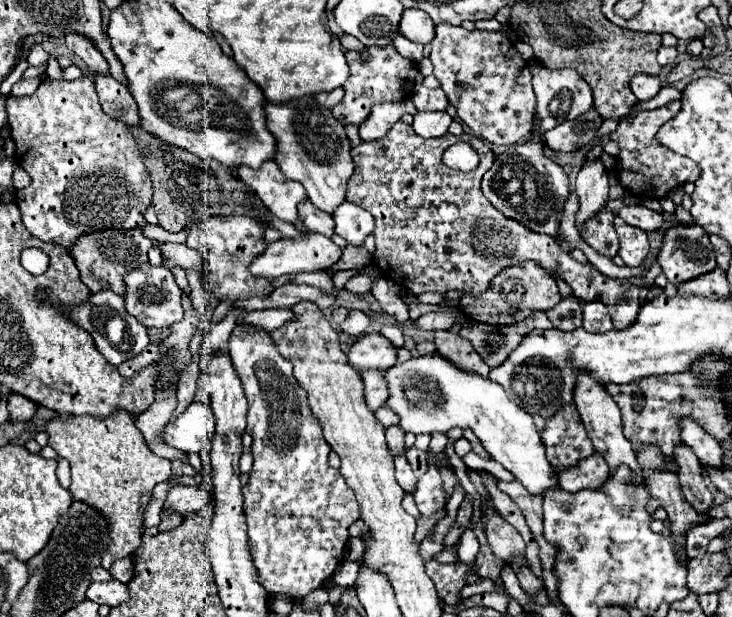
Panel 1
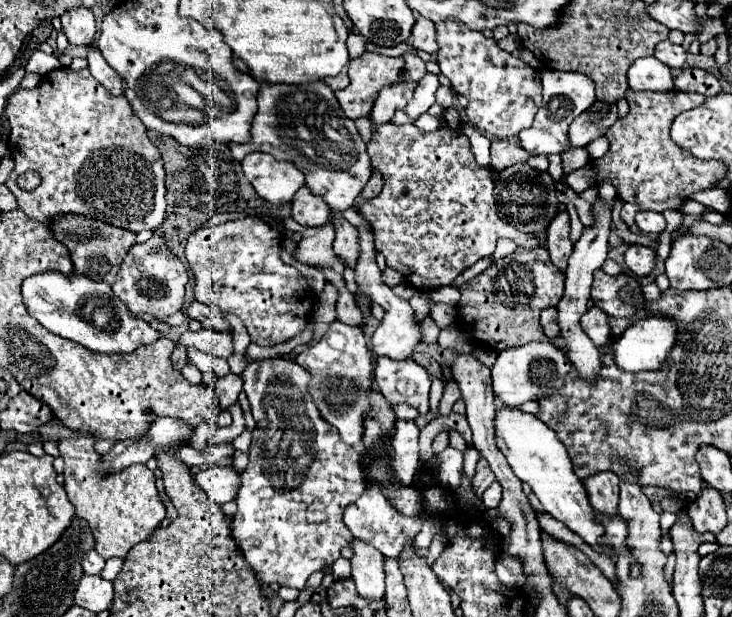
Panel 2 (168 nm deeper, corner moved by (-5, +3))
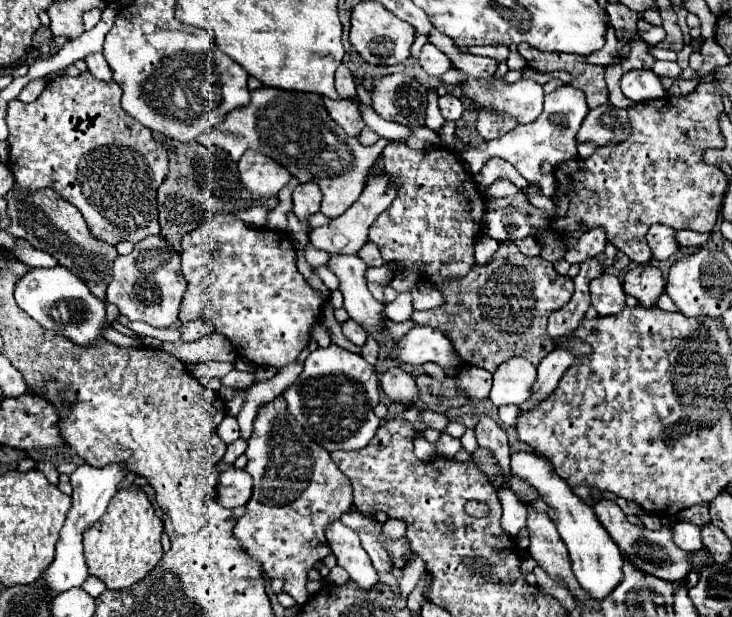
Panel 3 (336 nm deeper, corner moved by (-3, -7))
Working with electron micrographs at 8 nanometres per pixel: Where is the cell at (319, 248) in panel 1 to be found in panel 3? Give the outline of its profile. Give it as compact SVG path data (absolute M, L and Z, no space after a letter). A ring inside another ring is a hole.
M380 173L380 175L376 175L376 177L370 177L370 179L366 181L366 187L364 187L364 191L360 193L358 201L356 201L344 215L340 215L338 219L330 221L330 223L324 225L324 227L318 227L318 229L312 229L312 231L310 231L310 243L312 243L314 247L318 247L318 249L324 249L324 251L332 253L332 255L334 255L334 253L340 253L340 255L358 255L358 251L368 243L368 229L370 229L370 225L374 223L374 219L376 219L384 209L390 207L390 203L394 201L396 191L398 191L398 187L396 187L396 183L392 183L390 175Z

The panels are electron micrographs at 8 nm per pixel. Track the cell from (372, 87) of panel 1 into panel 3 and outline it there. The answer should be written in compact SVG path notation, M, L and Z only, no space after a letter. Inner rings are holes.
M322 97L324 107L328 111L328 115L346 131L346 135L350 137L358 137L360 131L364 129L364 121L360 115L360 109L350 103L350 101L330 101L328 97Z

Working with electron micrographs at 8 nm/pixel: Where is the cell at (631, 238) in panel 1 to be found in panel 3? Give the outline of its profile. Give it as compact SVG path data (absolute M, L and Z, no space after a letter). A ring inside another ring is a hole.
M638 265L624 277L626 295L638 299L638 303L646 309L656 307L660 295L664 293L664 287L666 281L662 277L662 271L652 265Z

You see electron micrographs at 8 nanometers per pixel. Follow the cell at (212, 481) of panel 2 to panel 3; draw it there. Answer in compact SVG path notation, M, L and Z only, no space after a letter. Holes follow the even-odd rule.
M230 467L228 471L220 473L220 483L216 487L218 503L222 507L234 509L248 503L252 495L252 479L244 469Z

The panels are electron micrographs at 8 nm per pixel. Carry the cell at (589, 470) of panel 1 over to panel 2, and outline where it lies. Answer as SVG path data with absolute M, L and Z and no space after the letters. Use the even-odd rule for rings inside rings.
M612 471L596 473L584 479L584 487L588 493L590 505L600 511L614 515L618 509L618 475Z

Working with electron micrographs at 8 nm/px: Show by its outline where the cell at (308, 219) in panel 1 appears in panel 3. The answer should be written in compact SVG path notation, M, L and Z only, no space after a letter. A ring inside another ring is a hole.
M300 183L294 193L294 213L300 221L306 221L308 215L318 213L320 209L320 201L322 201L322 191L316 183Z

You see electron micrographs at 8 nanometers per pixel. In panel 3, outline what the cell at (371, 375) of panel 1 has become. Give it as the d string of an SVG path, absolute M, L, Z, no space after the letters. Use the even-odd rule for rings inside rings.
M392 367L382 375L382 391L396 403L402 401L414 403L414 399L418 397L418 387L414 377L404 373L400 367Z

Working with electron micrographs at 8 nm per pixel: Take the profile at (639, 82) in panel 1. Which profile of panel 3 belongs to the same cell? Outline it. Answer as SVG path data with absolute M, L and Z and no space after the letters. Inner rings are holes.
M634 69L622 75L620 81L622 93L632 101L650 101L664 97L664 89L660 85L660 77L650 69Z

